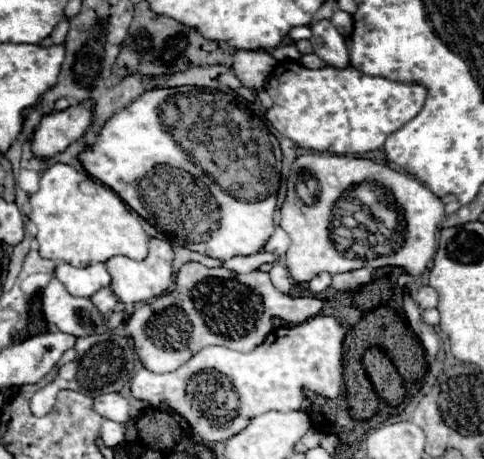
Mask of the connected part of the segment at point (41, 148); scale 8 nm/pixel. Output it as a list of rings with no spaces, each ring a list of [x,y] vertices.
[[[95,101],[77,103],[63,111],[45,115],[33,135],[33,153],[37,157],[53,157],[69,143],[81,139],[93,123],[93,105]]]

